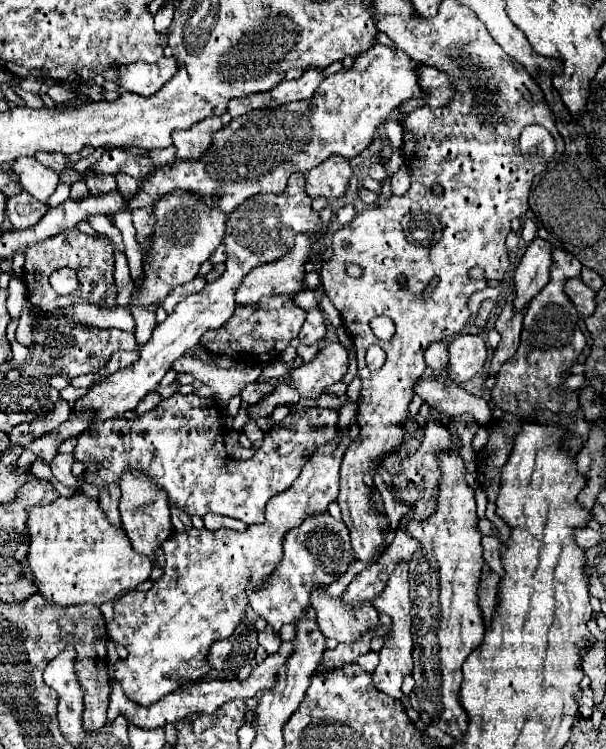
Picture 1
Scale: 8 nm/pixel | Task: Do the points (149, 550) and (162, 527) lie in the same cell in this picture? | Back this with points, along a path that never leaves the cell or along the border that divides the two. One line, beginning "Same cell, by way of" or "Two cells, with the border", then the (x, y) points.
Same cell, by way of (151, 535)

